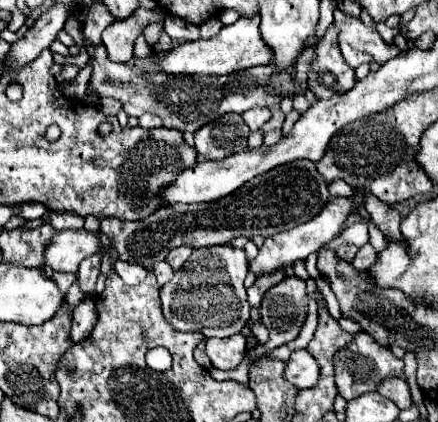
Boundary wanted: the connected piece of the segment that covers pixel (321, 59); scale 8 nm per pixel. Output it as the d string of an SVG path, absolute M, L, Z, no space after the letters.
M332 23L317 45L317 57L309 71L309 89L317 99L343 95L357 83L355 69L345 63L341 55L338 33L337 27Z

